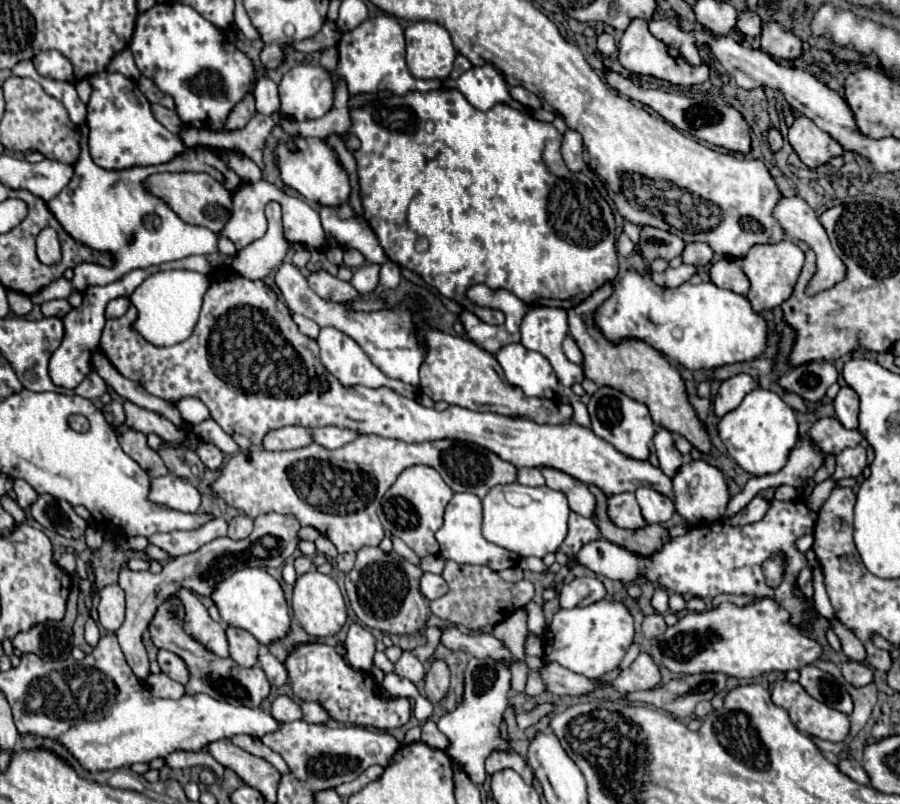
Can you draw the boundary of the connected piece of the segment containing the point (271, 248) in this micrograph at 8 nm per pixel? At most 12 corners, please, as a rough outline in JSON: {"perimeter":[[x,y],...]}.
{"perimeter":[[278,202],[266,206],[268,232],[242,248],[232,266],[248,280],[264,278],[284,260]]}

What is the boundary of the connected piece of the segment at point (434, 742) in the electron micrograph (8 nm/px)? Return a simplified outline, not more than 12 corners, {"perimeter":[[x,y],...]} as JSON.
{"perimeter":[[434,722],[422,724],[422,742],[444,750],[448,738]]}

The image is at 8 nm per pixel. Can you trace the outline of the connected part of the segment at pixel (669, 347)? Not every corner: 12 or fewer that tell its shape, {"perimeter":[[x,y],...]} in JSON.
{"perimeter":[[626,272],[594,312],[688,370],[754,360],[766,322],[712,282]]}

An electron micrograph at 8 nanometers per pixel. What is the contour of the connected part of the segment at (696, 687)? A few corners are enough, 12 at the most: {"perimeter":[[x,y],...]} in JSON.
{"perimeter":[[686,674],[628,694],[688,718],[696,704],[726,688],[726,674]]}

